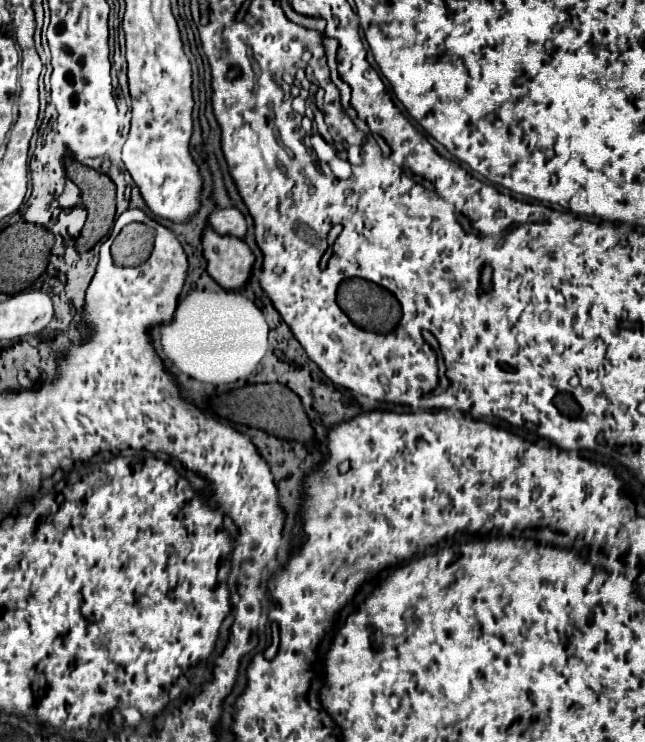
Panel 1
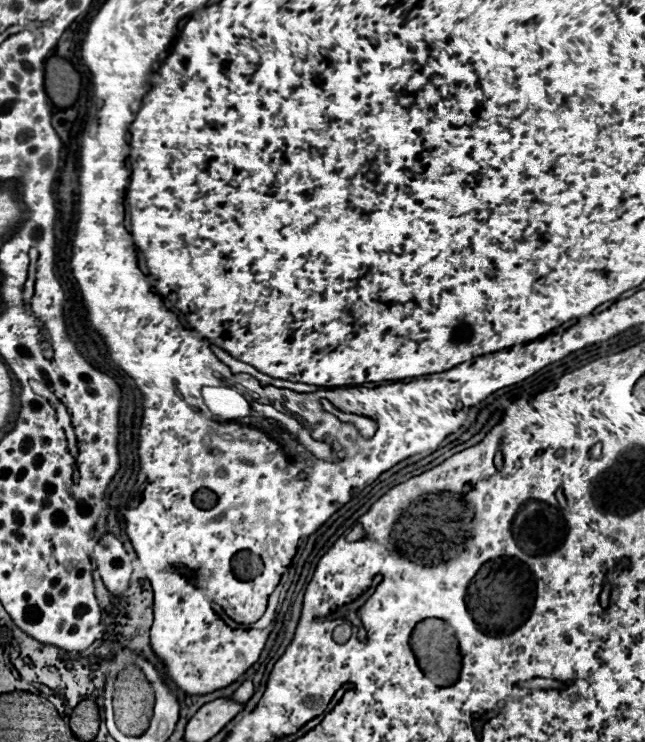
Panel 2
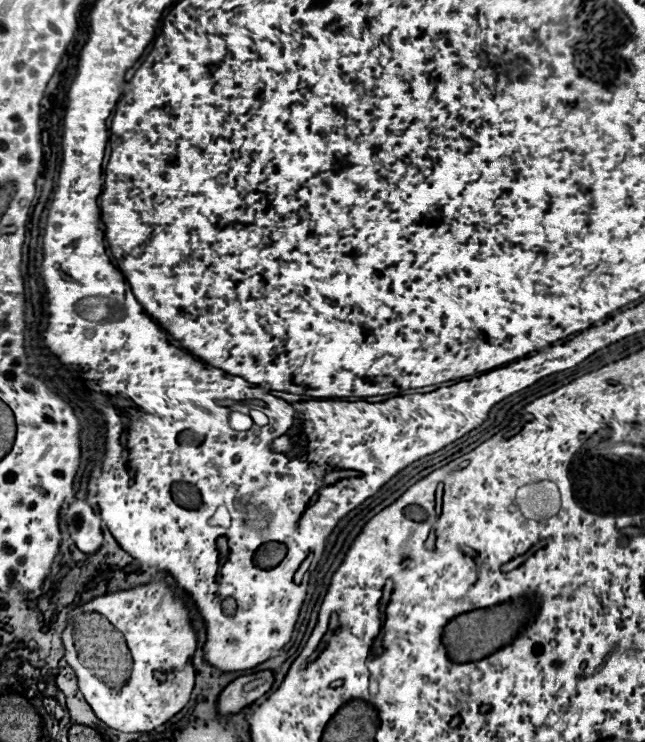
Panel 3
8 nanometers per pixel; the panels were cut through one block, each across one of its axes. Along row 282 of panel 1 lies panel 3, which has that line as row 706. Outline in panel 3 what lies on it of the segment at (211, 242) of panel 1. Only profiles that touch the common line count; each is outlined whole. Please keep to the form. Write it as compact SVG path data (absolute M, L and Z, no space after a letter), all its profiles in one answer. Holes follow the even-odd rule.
M270 670L236 678L232 684L228 684L222 690L222 694L218 698L218 712L222 716L230 716L230 714L246 708L248 704L252 704L254 700L264 696L272 688L274 680L276 680L274 672L270 672Z

